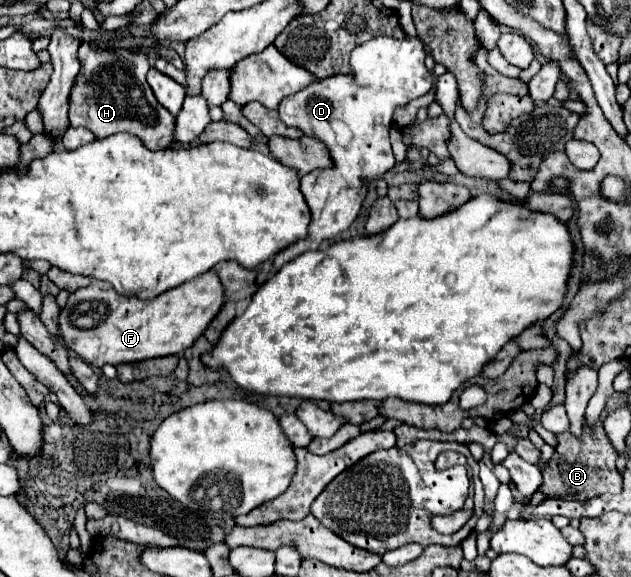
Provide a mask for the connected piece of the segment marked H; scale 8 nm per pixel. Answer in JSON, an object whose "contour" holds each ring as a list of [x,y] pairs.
{"contour":[[[82,50],[80,52],[82,70],[76,88],[70,96],[70,124],[84,126],[96,134],[96,138],[106,138],[118,132],[128,132],[138,136],[150,150],[166,150],[176,144],[174,124],[176,118],[156,102],[152,88],[146,82],[146,72],[150,68],[148,56],[144,52],[108,52],[108,50]]]}

